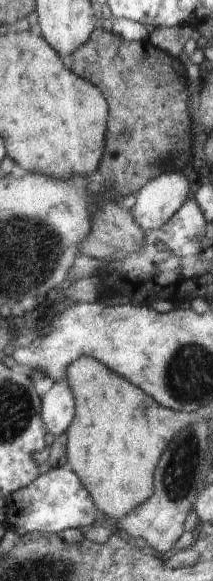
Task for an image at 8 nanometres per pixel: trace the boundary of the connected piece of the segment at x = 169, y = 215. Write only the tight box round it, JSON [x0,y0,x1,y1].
[129,172,189,230]

